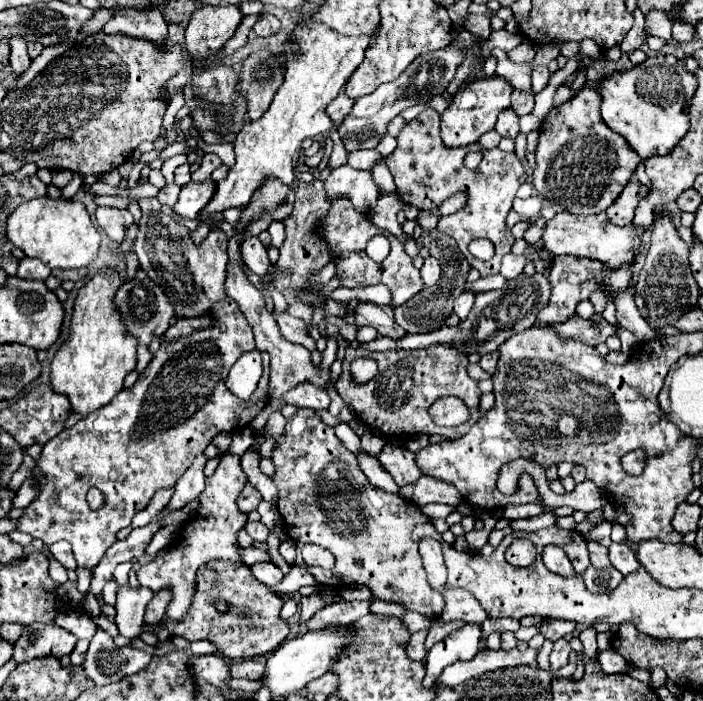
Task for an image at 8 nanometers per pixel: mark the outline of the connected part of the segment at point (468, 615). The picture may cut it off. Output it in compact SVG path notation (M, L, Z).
M449 588L443 592L445 598L445 608L443 608L443 622L451 622L451 620L479 620L479 624L487 618L487 612L483 612L481 604L475 602L475 598L463 590L463 588Z

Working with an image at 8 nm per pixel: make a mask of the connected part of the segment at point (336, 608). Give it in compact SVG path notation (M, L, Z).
M337 600L329 606L325 606L323 610L319 610L313 618L309 618L307 628L309 630L321 630L325 626L339 626L351 620L359 620L365 616L365 612L369 612L369 604L371 600L365 602L345 602L345 600Z

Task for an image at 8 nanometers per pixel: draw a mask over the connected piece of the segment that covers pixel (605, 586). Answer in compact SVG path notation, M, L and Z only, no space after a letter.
M585 536L585 540L587 540L589 556L591 556L591 566L595 568L595 570L587 570L583 574L587 590L589 592L597 592L597 594L605 594L609 590L615 590L619 586L619 582L623 580L623 574L615 572L613 564L609 562L605 546L601 546L599 542L591 540L589 536Z

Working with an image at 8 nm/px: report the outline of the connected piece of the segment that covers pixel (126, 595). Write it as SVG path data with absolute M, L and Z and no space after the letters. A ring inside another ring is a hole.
M123 584L117 588L117 602L115 602L115 624L119 628L119 634L133 640L139 636L143 626L143 614L145 606L151 600L153 592L143 586L131 586Z

